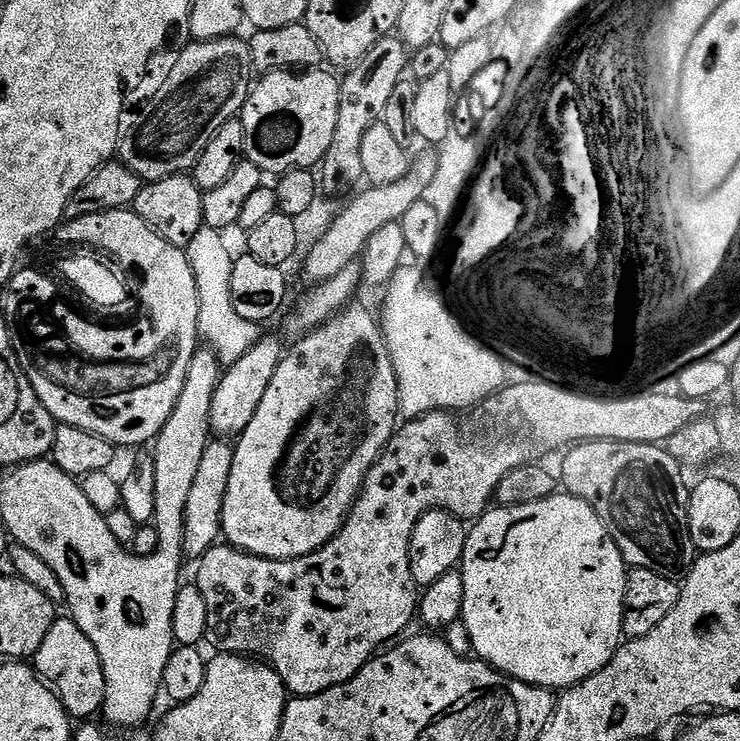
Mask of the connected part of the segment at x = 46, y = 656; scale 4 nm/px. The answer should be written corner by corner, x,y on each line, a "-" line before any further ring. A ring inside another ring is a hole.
58,618
52,623
46,638
42,638
42,646
38,646
36,651
34,671
56,695
69,717
84,722
103,709
104,675
98,650
94,650
94,642
90,642
90,638
86,638
86,634
78,630
71,618

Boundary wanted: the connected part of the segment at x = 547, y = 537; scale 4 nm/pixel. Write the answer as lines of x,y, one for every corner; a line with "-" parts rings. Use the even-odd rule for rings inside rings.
553,494
538,502
530,502
526,506
493,507
471,525
468,541
464,547
464,558
458,565
458,571
462,574
464,583
460,615
470,636
473,653
485,664
495,668
497,672
503,672
505,676
513,676
516,680
539,688
567,690
576,684
581,684
586,678
598,674
598,670
602,670
610,663
621,646
624,636
622,614
629,569
625,565
618,546
609,538
608,532
602,526
598,514
594,514
594,510
586,502
582,502
582,498
567,494

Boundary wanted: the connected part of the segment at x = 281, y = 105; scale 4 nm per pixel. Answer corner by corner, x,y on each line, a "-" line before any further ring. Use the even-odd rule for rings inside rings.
281,70
279,72
269,72
259,77
260,81
255,81
254,87
249,91
248,101
244,107
240,109
239,119
242,122
242,138
244,139
244,155
243,159
254,162
254,166
260,168
261,173
276,172
275,174
283,174
292,168
315,169
320,161
324,159
326,150
330,150
330,141
334,139
334,126
338,122
338,98
340,97
340,80
332,77
328,72
320,72
321,70
304,70
297,74
292,70

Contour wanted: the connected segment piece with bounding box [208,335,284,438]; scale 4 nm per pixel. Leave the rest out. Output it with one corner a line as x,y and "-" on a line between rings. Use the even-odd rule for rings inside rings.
272,336
261,337
238,362
227,365
223,369
218,386
214,390
214,402
210,402
209,429
220,438
238,438
250,426
250,418
258,410
262,397
266,394
266,387
274,376
274,370
284,356
284,348

